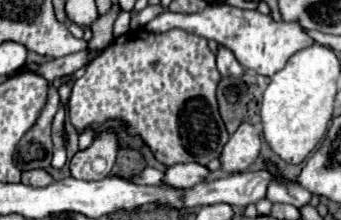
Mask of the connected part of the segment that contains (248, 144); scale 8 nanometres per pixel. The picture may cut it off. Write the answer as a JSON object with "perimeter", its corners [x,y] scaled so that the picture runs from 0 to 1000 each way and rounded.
{"perimeter":[[[716,555],[674,618],[669,655],[645,700],[645,764],[657,782],[716,782],[762,700],[762,627],[745,573]]]}

